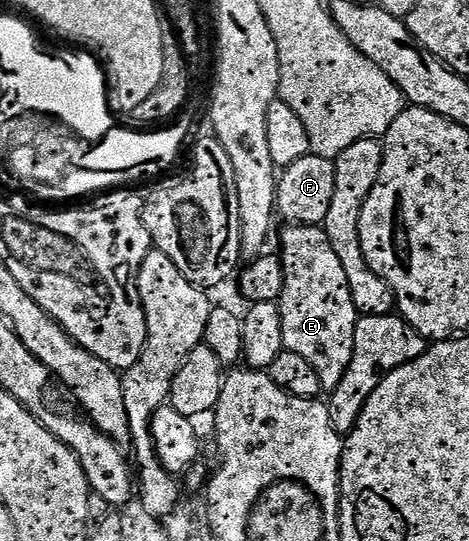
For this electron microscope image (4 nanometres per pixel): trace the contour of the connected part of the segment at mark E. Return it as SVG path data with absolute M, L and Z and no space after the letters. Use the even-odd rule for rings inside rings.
M288 223L283 232L283 252L281 259L286 267L287 287L277 303L283 322L283 346L286 351L301 354L319 374L324 389L334 390L349 370L355 354L355 335L359 325L360 310L351 293L351 279L347 276L333 242L327 236L326 227L318 224Z

